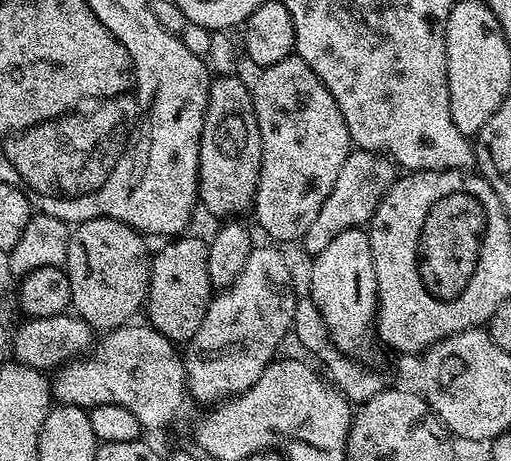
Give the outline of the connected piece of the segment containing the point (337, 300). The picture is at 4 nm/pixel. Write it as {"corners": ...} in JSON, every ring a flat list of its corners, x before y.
{"corners":[[350,227,345,233,333,237,321,253,314,256,311,267,311,298,321,309,325,325,329,329,333,345,352,359,366,360,366,355,377,347,377,332,373,326,379,306,377,277,373,269,371,246,367,231]]}

